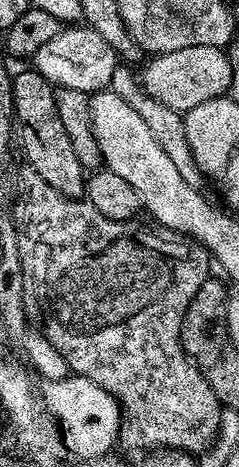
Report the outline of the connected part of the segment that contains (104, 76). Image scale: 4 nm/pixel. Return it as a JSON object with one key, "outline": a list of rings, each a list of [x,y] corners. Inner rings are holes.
{"outline":[[[80,27],[61,28],[60,33],[54,35],[54,39],[42,43],[42,47],[38,47],[34,58],[34,68],[36,72],[52,82],[53,86],[77,88],[78,91],[89,95],[96,93],[97,90],[107,90],[111,83],[111,76],[118,64],[118,54],[116,50],[110,47],[110,43],[106,43],[106,39],[102,39],[102,35],[98,35],[98,31],[87,27],[76,28]]]}

